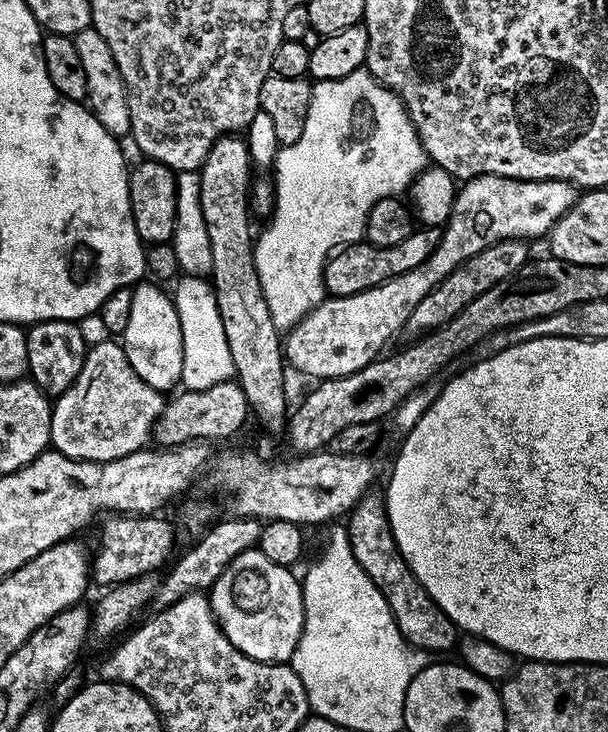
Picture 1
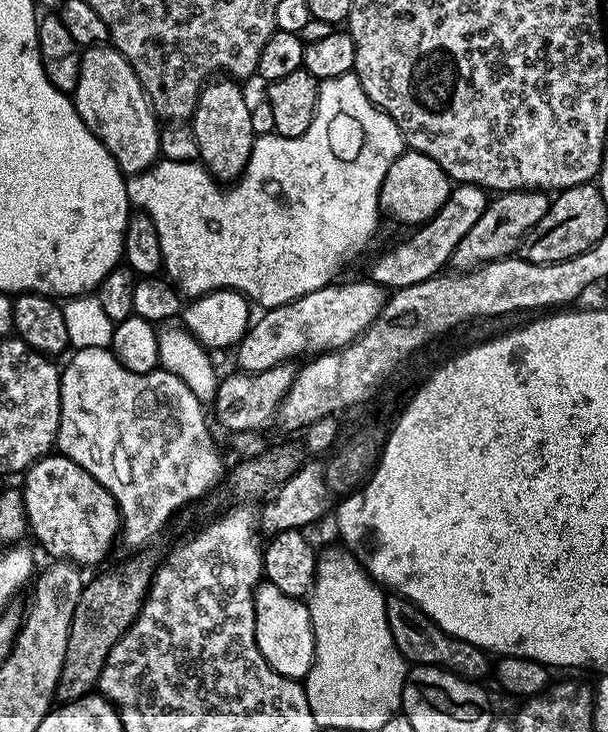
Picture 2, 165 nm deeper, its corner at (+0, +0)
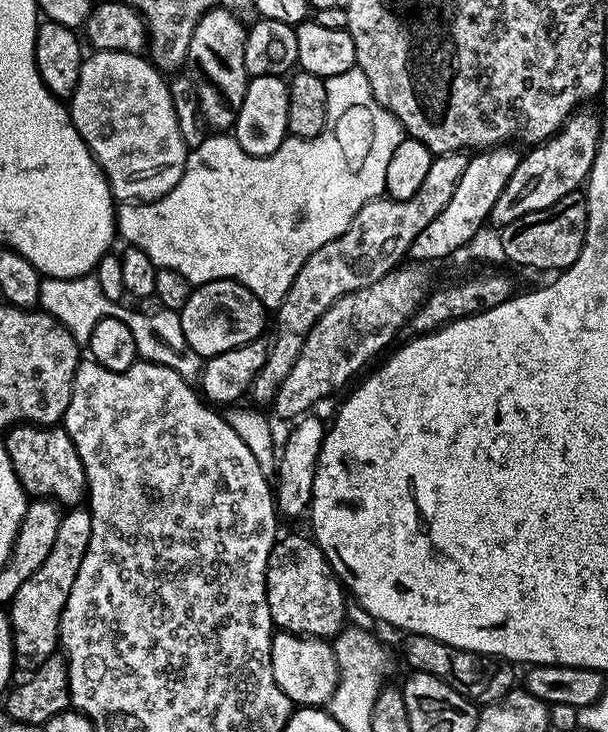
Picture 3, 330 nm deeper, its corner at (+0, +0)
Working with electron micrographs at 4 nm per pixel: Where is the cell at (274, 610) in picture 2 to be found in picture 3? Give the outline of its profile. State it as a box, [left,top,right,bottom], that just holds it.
[272,631,340,708]

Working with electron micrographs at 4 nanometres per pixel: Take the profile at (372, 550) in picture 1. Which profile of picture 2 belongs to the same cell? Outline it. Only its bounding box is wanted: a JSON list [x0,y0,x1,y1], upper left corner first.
[386,595,490,682]

